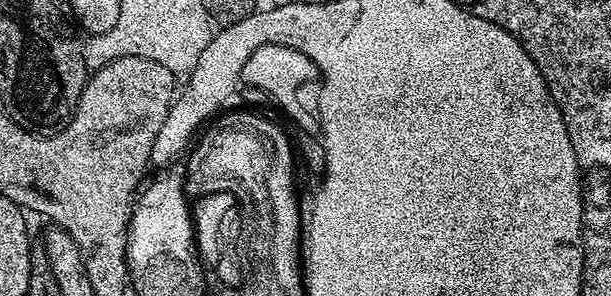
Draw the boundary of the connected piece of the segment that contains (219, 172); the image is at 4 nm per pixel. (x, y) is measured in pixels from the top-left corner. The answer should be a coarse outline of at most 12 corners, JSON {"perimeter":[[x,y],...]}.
{"perimeter":[[225,112],[187,154],[187,196],[292,205],[275,120]]}

